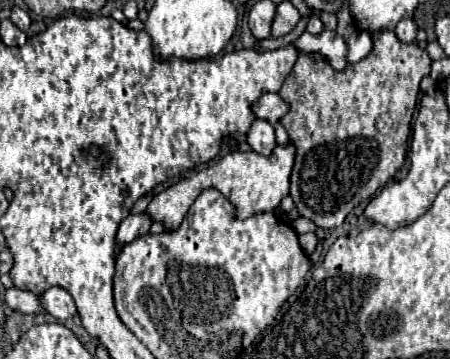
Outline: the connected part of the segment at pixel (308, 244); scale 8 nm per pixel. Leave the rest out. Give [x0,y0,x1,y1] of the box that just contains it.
[300,232,318,256]

